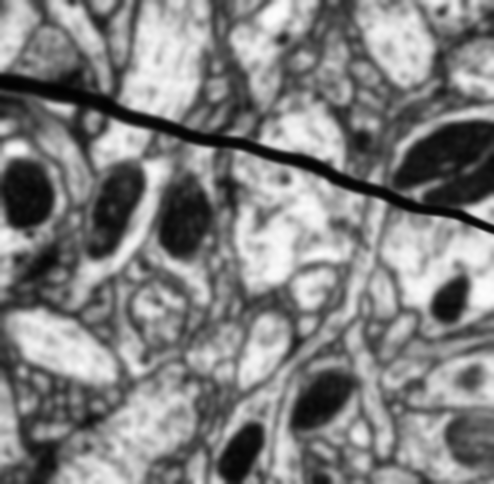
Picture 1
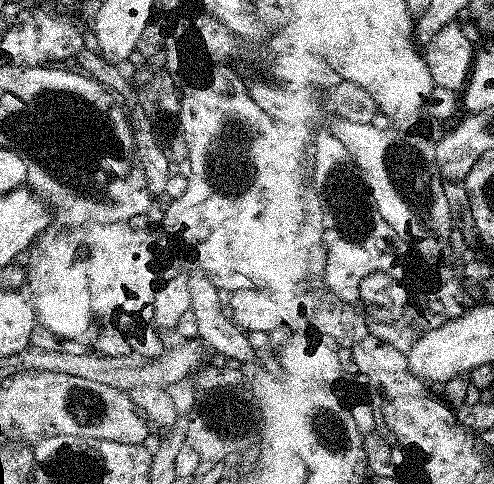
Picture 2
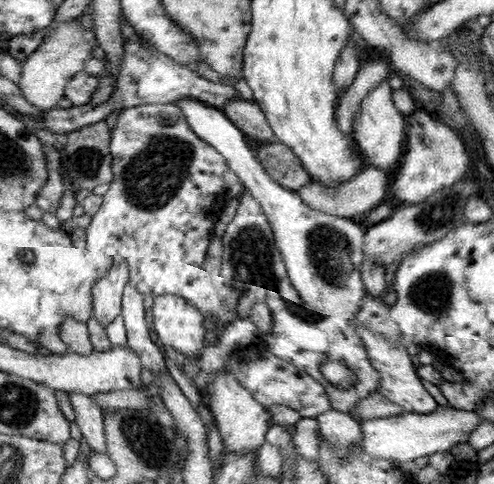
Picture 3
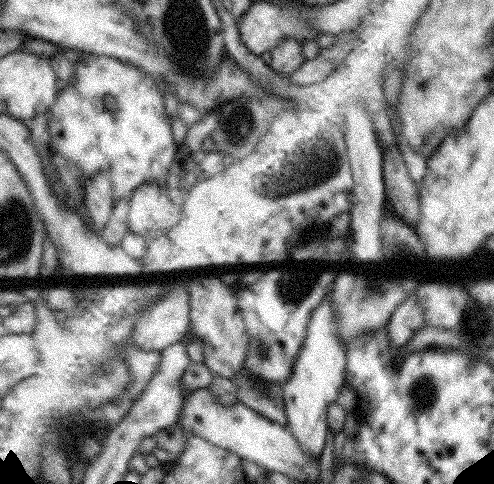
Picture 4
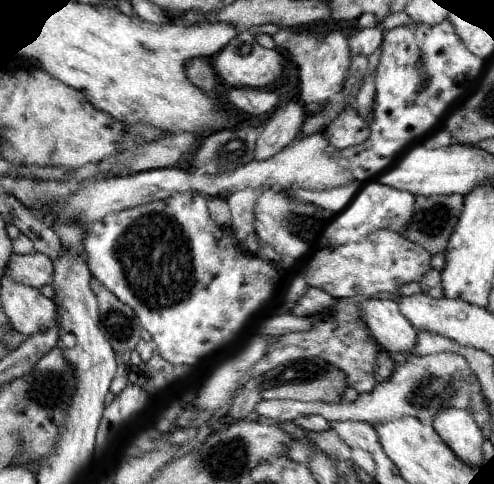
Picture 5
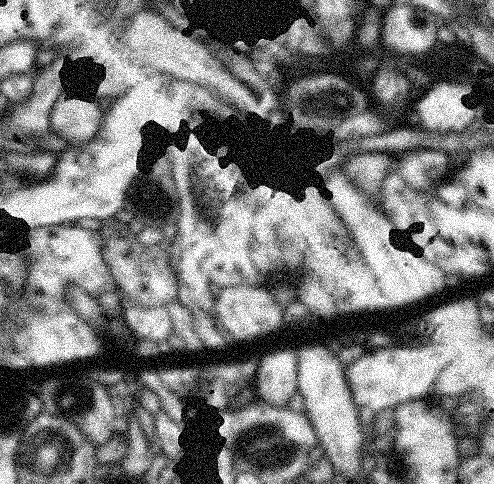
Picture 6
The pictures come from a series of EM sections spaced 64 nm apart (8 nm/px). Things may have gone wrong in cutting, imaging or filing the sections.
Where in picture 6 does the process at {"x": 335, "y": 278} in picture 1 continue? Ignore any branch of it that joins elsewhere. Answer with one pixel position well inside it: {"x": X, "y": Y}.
{"x": 250, "y": 314}

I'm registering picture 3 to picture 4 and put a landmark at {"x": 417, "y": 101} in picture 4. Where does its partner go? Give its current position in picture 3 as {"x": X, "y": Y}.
{"x": 209, "y": 54}

